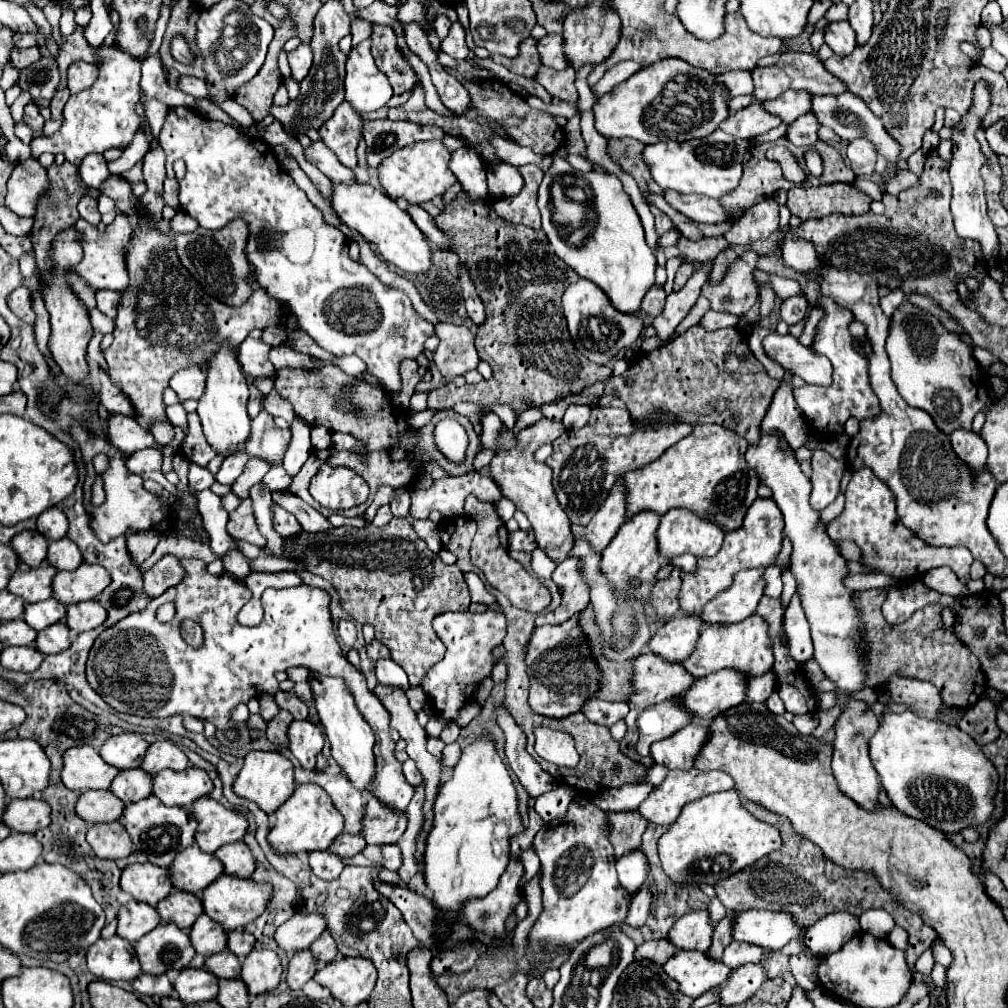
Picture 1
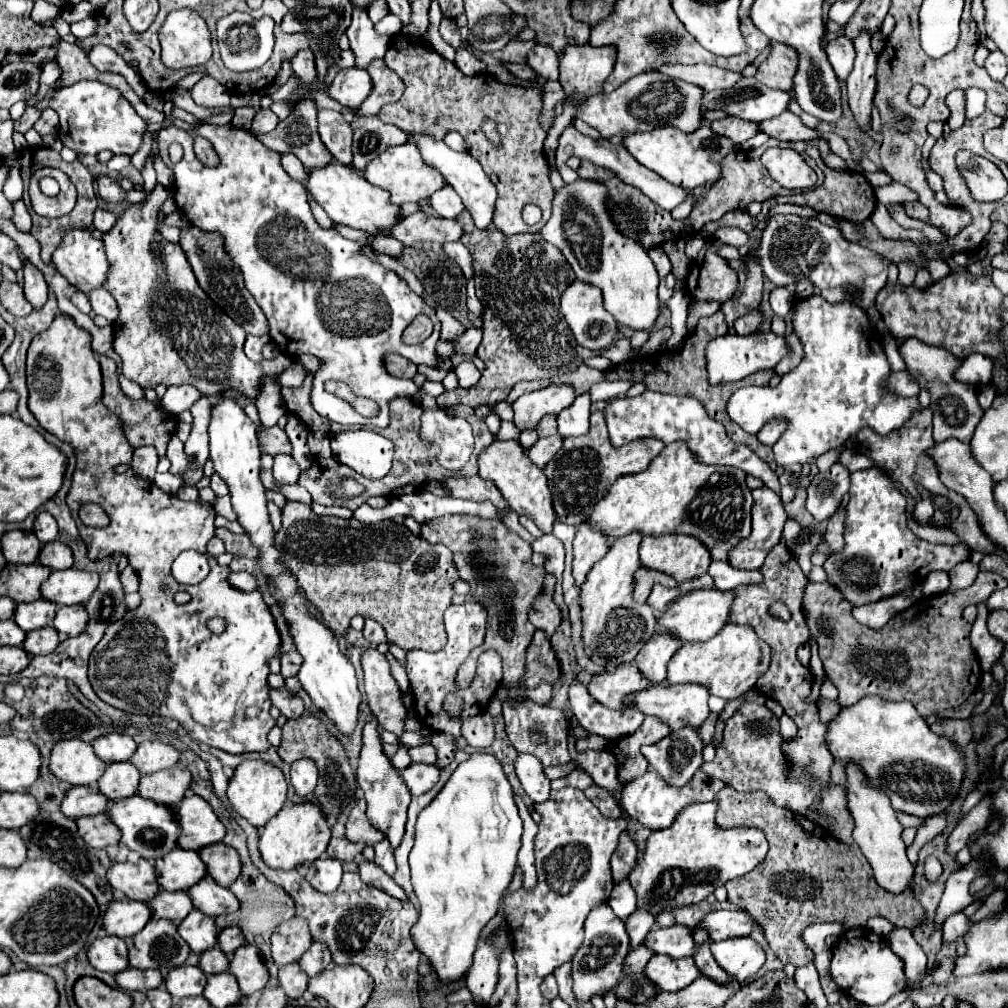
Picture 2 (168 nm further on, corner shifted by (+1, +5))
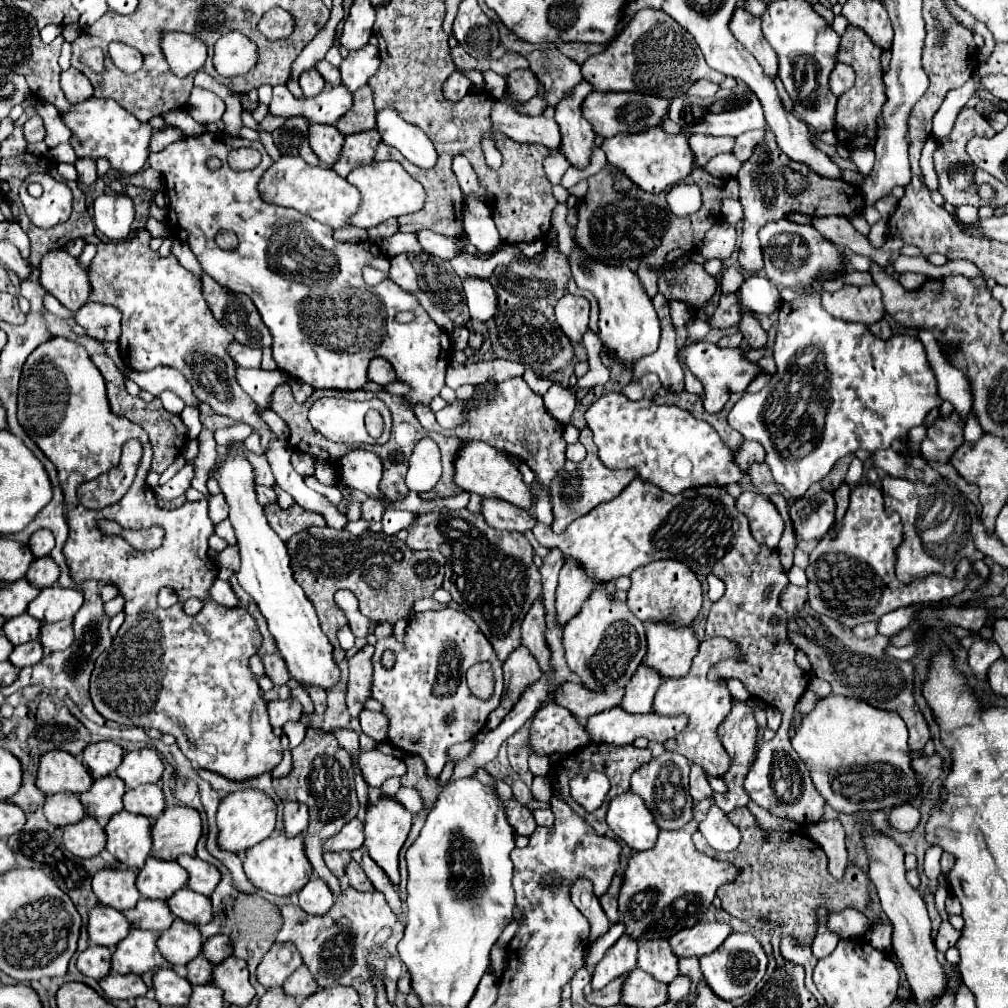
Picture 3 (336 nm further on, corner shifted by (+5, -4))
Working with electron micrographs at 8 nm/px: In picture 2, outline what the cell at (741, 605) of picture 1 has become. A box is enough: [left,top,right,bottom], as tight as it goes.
[655,590,733,642]

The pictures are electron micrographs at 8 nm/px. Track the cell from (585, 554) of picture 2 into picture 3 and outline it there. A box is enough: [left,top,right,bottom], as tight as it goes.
[557,559,595,625]

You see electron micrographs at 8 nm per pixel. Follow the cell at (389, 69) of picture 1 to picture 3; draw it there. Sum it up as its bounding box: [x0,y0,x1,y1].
[335,85,375,135]

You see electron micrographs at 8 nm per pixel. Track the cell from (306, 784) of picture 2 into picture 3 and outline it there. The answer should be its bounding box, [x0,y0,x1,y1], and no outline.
[283,801,307,835]

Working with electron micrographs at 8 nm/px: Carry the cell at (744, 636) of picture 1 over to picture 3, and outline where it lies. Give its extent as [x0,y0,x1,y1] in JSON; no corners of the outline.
[653,637,741,777]

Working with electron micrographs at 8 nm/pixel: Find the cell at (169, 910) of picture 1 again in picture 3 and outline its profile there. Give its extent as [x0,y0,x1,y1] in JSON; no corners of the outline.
[125,899,175,931]

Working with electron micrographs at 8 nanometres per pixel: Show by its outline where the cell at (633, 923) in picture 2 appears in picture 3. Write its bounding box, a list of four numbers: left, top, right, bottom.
[591,935,637,991]

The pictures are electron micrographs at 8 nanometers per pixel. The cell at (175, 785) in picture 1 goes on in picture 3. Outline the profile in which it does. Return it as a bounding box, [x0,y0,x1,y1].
[123,785,167,819]

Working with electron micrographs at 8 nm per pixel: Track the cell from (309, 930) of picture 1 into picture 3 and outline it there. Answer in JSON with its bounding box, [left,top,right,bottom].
[257,943,301,989]

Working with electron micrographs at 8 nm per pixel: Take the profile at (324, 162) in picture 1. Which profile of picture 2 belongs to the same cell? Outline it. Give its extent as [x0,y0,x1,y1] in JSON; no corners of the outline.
[255,88,333,166]

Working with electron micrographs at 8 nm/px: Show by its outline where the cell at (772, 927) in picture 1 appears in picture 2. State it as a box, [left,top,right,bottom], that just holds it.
[699,910,751,940]

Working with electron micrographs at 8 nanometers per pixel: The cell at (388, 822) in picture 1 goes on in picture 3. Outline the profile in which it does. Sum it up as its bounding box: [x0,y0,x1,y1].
[325,819,363,851]

